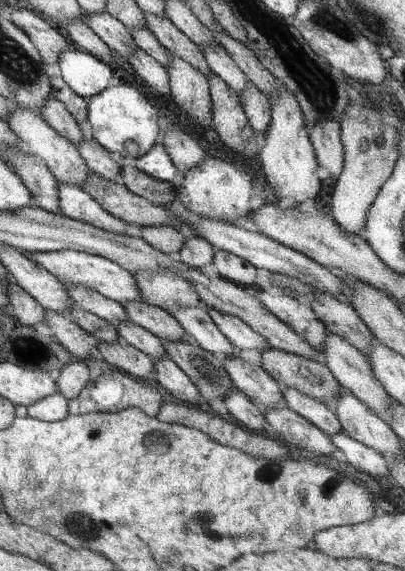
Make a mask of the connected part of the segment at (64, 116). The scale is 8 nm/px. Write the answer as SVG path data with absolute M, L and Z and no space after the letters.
M52 94L45 100L39 112L45 122L67 140L75 144L86 140L75 117L65 108L65 104Z

